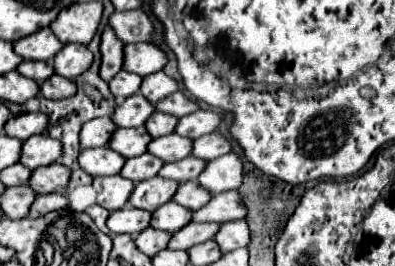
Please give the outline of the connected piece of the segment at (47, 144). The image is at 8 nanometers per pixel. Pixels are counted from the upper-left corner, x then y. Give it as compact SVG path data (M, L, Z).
M33 135L23 143L23 155L21 163L29 169L47 167L53 165L63 155L63 145L57 139L51 139L49 135Z

